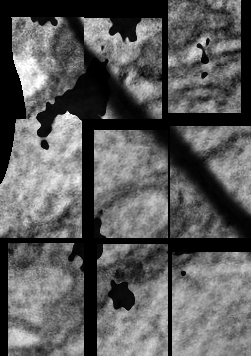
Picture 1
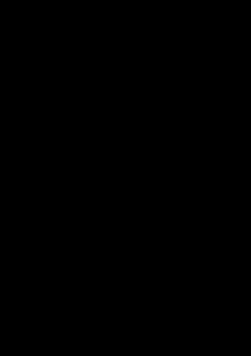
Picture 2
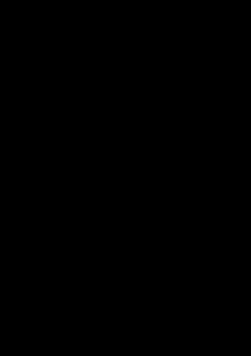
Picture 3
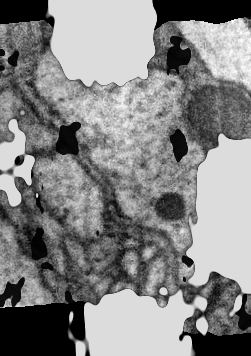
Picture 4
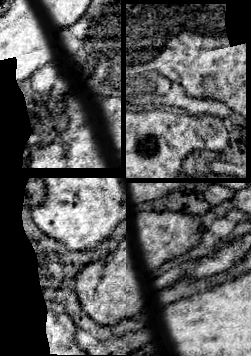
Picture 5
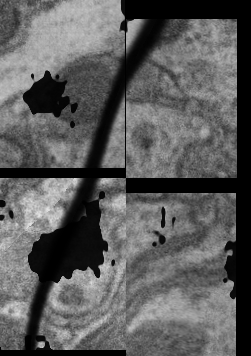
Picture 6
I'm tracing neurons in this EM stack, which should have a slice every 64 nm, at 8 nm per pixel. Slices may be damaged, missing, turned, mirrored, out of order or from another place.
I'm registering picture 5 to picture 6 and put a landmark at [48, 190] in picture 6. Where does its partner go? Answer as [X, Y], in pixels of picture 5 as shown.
[79, 148]

